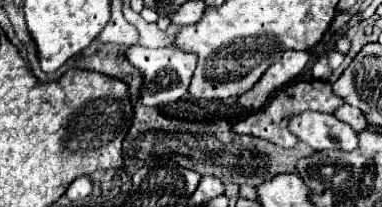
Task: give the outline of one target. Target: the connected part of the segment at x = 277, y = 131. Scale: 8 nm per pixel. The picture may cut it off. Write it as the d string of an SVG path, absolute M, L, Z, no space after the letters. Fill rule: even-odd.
M300 80L300 82L290 82L288 86L284 86L282 90L278 90L278 94L258 112L250 114L248 118L240 120L238 124L232 126L234 132L238 134L250 134L250 136L258 136L258 138L266 138L278 146L286 146L292 148L298 144L298 138L288 130L288 122L292 116L304 112L304 110L314 110L314 112L326 112L326 114L334 114L336 108L340 108L344 102L342 98L338 98L336 94L332 94L332 86L326 80Z

